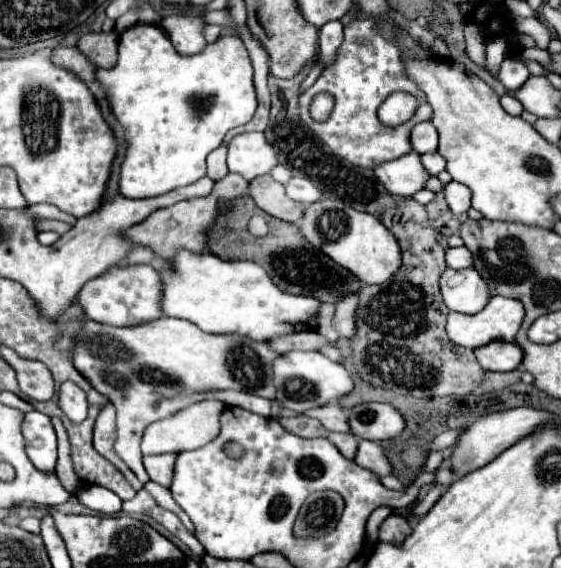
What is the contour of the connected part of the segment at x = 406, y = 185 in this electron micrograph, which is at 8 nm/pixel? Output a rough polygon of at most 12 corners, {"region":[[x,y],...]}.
{"region":[[409,152],[377,166],[375,176],[391,194],[423,190],[431,174]]}

